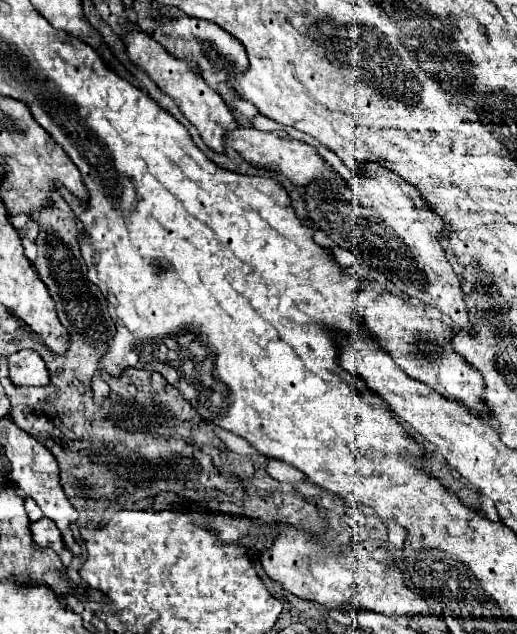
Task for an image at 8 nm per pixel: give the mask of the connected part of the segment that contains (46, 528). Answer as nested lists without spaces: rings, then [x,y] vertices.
[[[40,518],[38,522],[32,522],[30,530],[32,530],[32,538],[40,546],[52,548],[56,554],[62,554],[66,550],[62,534],[60,534],[60,530],[56,528],[56,524],[50,518]]]

